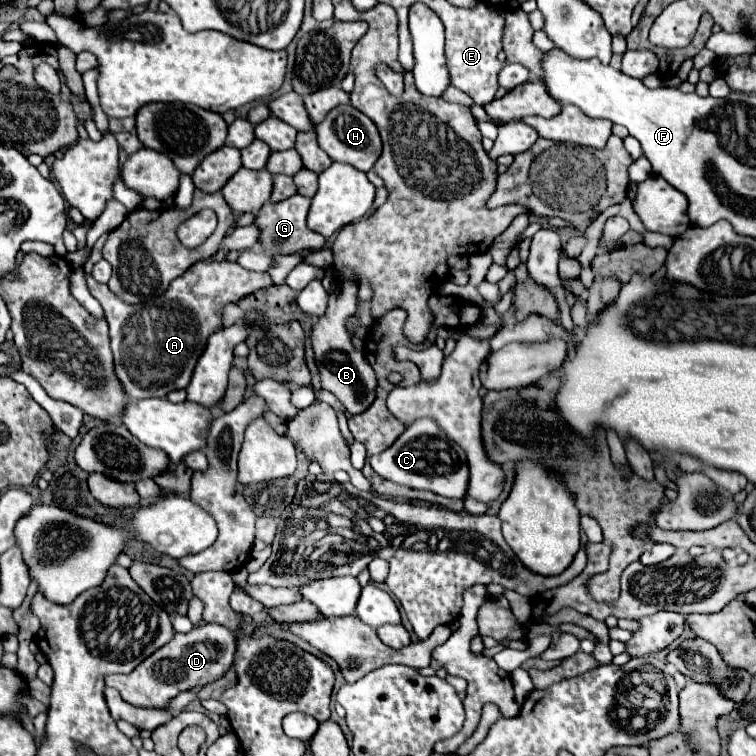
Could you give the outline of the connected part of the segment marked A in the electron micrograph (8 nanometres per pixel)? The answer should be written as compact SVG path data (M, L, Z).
M199 260L195 262L183 276L173 280L173 286L169 290L145 304L135 304L129 306L117 298L107 284L97 282L91 274L85 272L85 280L89 286L89 292L99 300L99 304L105 310L109 330L111 330L111 350L115 356L115 372L127 392L129 398L165 398L171 390L185 388L191 380L193 368L205 348L205 340L209 332L221 328L221 308L227 302L237 302L237 298L247 296L249 292L257 292L257 288L265 288L271 284L271 278L267 272L253 272L237 262L229 260Z

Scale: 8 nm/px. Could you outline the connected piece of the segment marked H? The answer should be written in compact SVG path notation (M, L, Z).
M351 104L333 108L329 116L325 116L325 120L317 126L315 132L317 132L319 146L329 154L331 160L349 164L361 172L369 172L373 164L377 162L377 158L381 156L381 136L379 136L377 126Z

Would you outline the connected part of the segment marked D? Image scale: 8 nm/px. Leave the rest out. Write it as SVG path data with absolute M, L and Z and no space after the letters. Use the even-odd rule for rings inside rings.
M201 624L187 634L175 634L165 646L153 652L153 656L145 658L133 672L107 676L105 684L117 688L123 700L127 700L133 706L163 708L179 692L219 680L231 668L233 652L235 652L235 636L227 628L219 624Z

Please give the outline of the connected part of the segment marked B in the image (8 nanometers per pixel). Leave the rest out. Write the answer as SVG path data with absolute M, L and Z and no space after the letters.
M339 282L335 292L329 298L327 312L317 320L317 324L311 330L311 346L315 350L315 362L319 368L321 386L329 392L333 392L345 406L349 414L361 414L369 408L369 404L375 400L375 372L369 368L369 362L365 360L363 352L353 350L351 336L345 332L345 320L357 310L357 286Z

